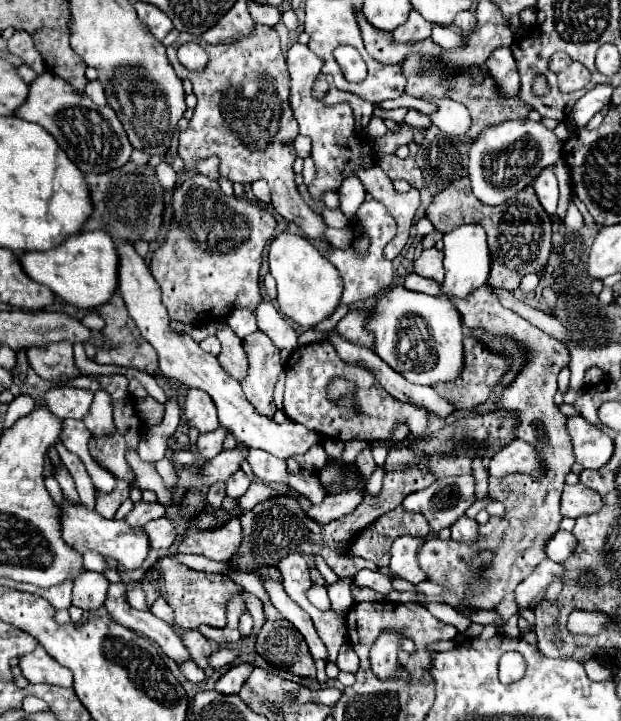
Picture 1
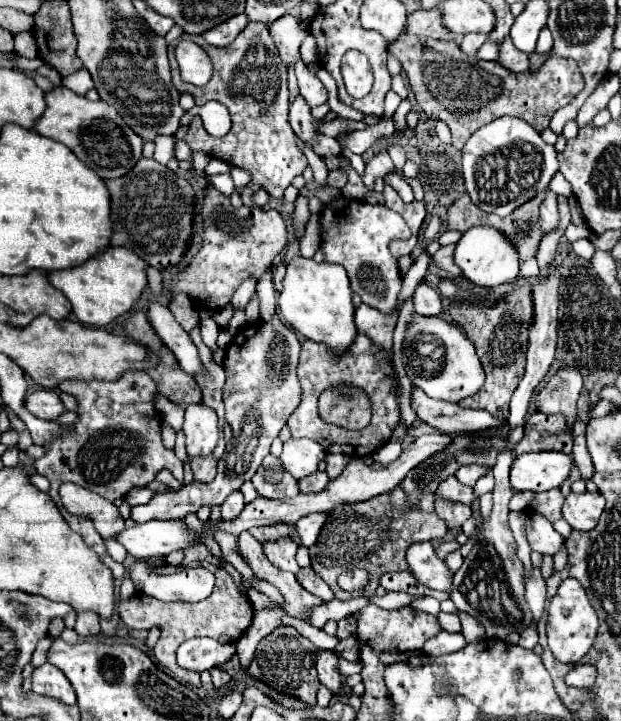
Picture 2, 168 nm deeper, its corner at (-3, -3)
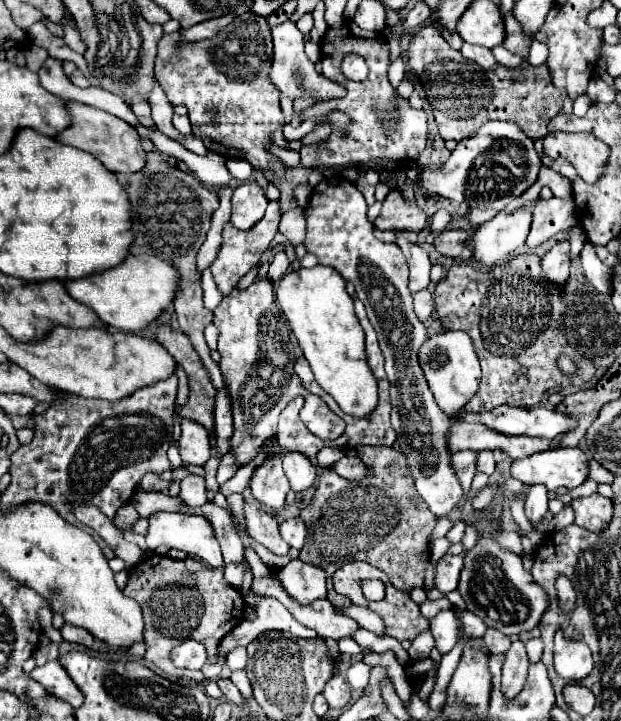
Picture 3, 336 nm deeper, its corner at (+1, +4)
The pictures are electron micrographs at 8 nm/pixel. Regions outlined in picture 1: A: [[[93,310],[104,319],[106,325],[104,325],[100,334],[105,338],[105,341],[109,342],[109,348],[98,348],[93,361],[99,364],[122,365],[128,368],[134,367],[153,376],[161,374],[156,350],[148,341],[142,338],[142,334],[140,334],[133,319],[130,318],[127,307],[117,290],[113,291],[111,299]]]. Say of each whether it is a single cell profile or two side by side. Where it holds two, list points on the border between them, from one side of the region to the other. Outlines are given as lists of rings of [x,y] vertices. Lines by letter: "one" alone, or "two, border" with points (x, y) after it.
A: one

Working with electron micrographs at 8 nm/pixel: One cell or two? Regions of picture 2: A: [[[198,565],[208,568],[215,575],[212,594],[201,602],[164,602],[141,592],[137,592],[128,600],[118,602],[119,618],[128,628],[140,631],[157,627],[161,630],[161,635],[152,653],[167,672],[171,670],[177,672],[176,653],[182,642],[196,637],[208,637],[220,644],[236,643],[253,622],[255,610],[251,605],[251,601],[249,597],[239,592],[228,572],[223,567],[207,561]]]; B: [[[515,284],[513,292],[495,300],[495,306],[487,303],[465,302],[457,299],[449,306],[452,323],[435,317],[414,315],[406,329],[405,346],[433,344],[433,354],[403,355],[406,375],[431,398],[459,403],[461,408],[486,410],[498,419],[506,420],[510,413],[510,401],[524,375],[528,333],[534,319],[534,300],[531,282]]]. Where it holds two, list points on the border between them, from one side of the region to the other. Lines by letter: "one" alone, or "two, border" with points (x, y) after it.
A: one
B: two, border (452, 322), (474, 346), (485, 375), (483, 385), (472, 395), (464, 397), (459, 403)

